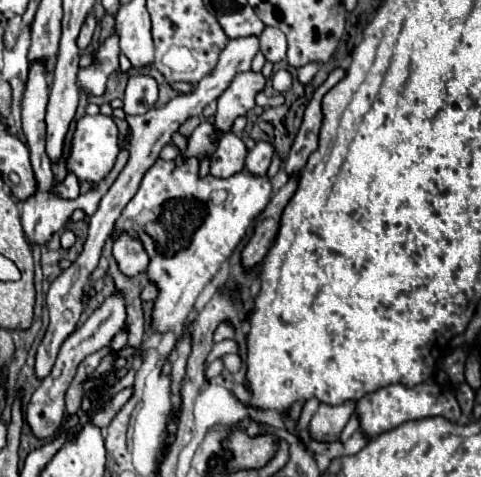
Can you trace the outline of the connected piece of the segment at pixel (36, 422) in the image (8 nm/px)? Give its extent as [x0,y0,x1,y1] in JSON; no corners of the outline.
[27,293,125,439]

